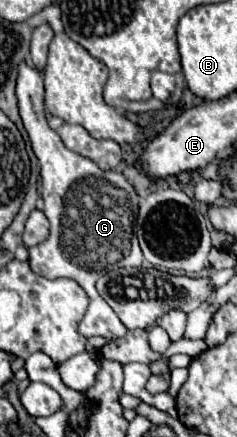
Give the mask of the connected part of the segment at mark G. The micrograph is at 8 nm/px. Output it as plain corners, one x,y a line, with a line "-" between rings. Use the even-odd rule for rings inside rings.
28,62
18,64
16,98
22,124
40,164
44,214
50,222
50,236
44,242
28,248
30,268
34,274
48,280
70,278
82,286
90,298
88,310
78,324
78,332
82,336
102,336
106,340
124,336
128,330
122,326
112,308
102,300
102,296
98,296
94,284
98,276
108,270
124,266
138,268
144,260
138,238
132,230
134,214
138,208
138,194
120,172
100,170
90,158
84,158
62,144
60,136
48,126
44,116
46,110
42,72

